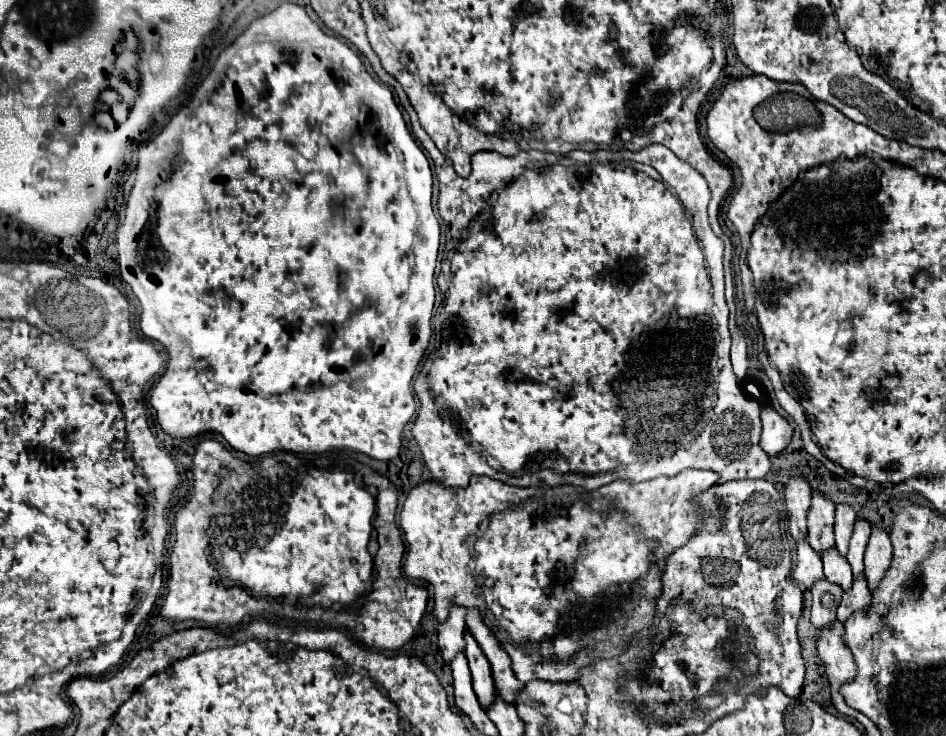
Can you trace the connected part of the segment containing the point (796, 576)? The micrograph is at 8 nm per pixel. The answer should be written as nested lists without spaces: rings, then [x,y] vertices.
[[[808,541],[798,543],[798,563],[790,575],[794,581],[804,585],[806,589],[812,589],[816,581],[824,579],[822,573],[822,559],[814,553]]]

